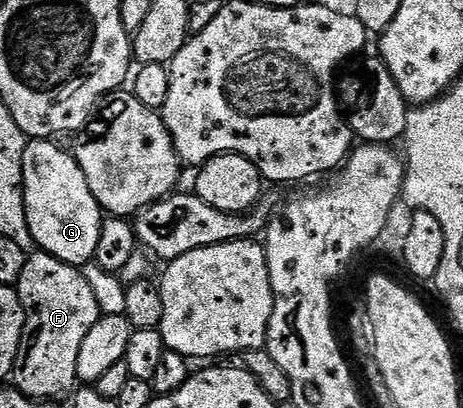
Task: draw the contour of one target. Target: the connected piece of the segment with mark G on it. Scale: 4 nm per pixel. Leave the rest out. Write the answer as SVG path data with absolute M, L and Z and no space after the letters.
M32 140L24 150L24 225L43 253L84 268L95 259L105 215L94 200L94 192L90 192L90 184L86 184L75 153L67 154L56 144L52 140Z

